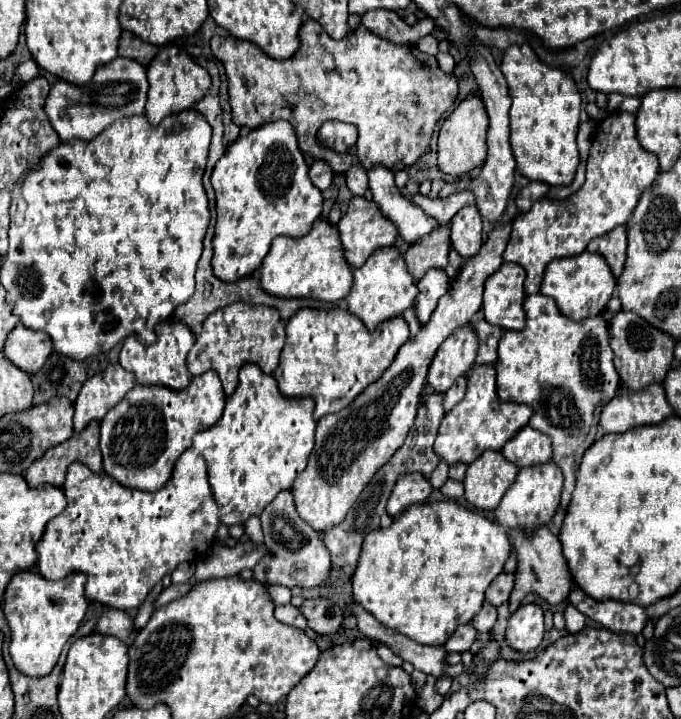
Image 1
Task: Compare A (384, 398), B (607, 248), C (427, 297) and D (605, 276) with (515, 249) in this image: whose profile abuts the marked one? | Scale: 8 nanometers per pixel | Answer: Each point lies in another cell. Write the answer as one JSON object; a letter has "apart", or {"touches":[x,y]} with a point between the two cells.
{"A":{"touches":[507,242]},"B":{"touches":[611,230]},"C":"apart","D":{"touches":[555,259]}}

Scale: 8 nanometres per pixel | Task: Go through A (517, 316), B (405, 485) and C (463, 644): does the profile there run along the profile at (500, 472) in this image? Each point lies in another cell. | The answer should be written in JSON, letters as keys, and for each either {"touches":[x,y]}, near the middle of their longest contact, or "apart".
{"A":"apart","B":"apart","C":"apart"}

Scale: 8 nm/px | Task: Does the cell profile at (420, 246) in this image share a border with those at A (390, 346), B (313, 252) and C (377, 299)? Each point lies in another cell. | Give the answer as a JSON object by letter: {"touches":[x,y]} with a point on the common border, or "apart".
{"A":"apart","B":"apart","C":{"touches":[407,268]}}

